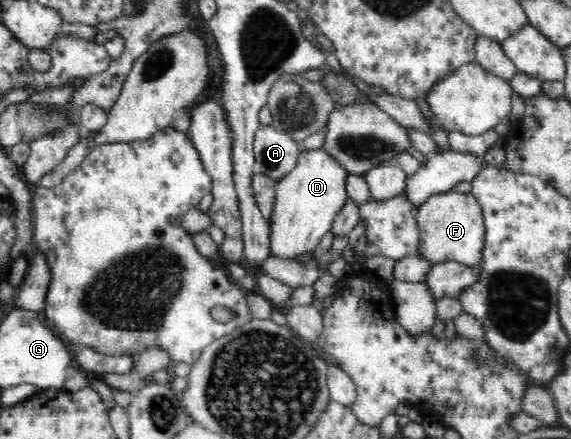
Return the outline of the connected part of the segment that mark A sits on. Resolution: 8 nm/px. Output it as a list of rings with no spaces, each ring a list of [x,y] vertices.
[[[266,126],[255,135],[253,173],[265,174],[277,182],[296,167],[301,152],[301,145],[288,134]]]

